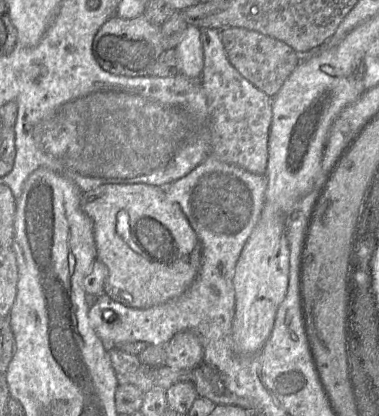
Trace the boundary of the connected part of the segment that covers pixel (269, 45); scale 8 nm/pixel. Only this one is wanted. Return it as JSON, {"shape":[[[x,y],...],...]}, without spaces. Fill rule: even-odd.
{"shape":[[[239,27],[220,30],[221,41],[232,66],[250,83],[274,97],[301,61],[301,56],[286,43],[256,31]]]}

